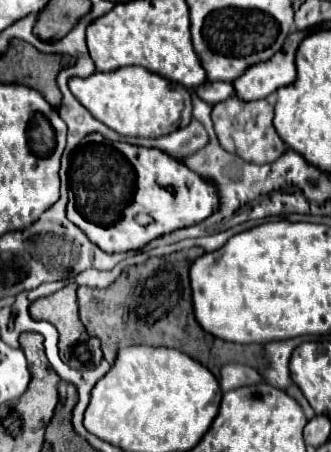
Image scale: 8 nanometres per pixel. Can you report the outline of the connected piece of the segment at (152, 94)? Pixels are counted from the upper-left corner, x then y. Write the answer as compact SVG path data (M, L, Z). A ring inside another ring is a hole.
M121 67L117 71L107 71L107 73L93 73L89 77L71 77L69 79L69 89L77 97L77 101L89 109L89 113L105 123L109 129L121 133L121 135L131 135L131 137L161 137L167 135L179 127L185 127L191 121L191 95L185 87L169 83L165 85L165 79L157 73L151 73L143 67Z

